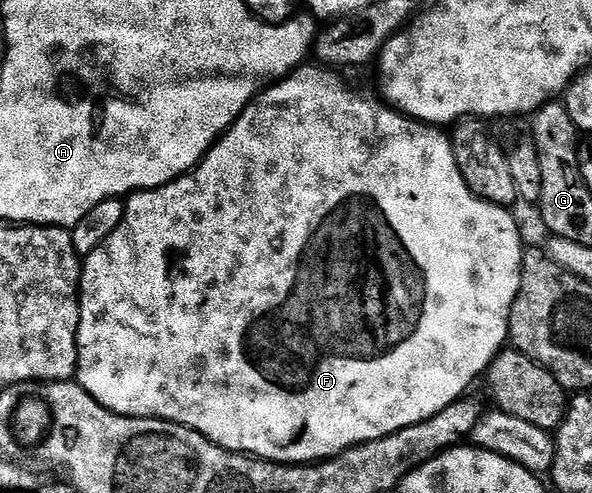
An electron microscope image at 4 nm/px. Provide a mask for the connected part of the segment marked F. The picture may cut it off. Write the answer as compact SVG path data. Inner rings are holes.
M304 64L304 65L302 65L302 66L300 66L300 67L299 67L299 69L297 69L297 70L292 70L292 71L291 71L291 73L290 73L290 74L288 74L288 75L287 75L287 77L286 77L286 78L284 78L284 79L282 79L282 80L279 80L279 81L276 81L276 82L275 82L275 83L274 83L274 84L271 84L271 85L268 85L268 86L267 86L267 87L266 87L266 89L264 89L264 90L263 90L263 91L262 91L262 92L260 92L260 93L258 93L258 94L256 94L256 95L255 95L255 97L254 97L254 98L252 98L252 100L251 100L251 103L250 103L250 104L249 104L249 105L248 105L248 106L246 106L246 108L245 108L245 109L244 109L244 110L242 110L242 112L241 112L241 113L240 113L240 114L239 114L239 119L237 119L237 120L236 120L236 121L235 121L235 123L233 123L233 124L232 124L232 125L231 125L231 128L230 128L230 130L228 130L228 131L227 131L227 133L226 133L226 134L224 134L224 135L223 135L223 137L222 137L222 138L220 138L220 139L219 139L219 141L218 141L218 142L216 142L216 143L215 143L215 145L214 145L214 146L212 146L212 148L211 148L211 150L210 150L210 152L208 152L208 154L206 154L206 156L205 156L205 157L204 157L204 158L203 158L203 160L202 160L202 162L200 162L200 163L199 163L199 165L198 165L198 166L196 166L196 167L195 167L195 169L194 169L194 170L192 170L192 171L191 171L191 173L189 173L189 174L182 174L182 176L180 176L180 178L175 178L175 179L174 179L174 180L172 180L172 182L170 182L170 183L169 183L169 184L165 184L165 185L164 185L164 186L161 186L161 187L159 187L159 189L158 189L158 190L141 190L141 191L138 191L138 192L136 192L136 193L134 193L134 194L132 194L132 195L130 195L130 197L128 197L128 198L127 198L127 199L126 199L126 202L127 202L127 207L125 207L125 208L124 208L124 210L123 210L123 223L121 223L121 224L120 224L120 226L119 226L119 227L117 227L117 228L116 228L116 230L115 230L115 231L113 231L113 232L112 232L112 234L111 234L111 235L109 235L109 236L108 236L108 238L107 238L107 239L105 239L105 240L104 240L104 242L103 242L103 243L101 243L101 244L100 244L100 246L99 246L99 247L97 247L97 248L96 248L96 250L95 250L95 251L93 251L93 252L92 252L92 254L91 254L91 255L89 255L89 256L88 256L88 258L87 258L87 255L86 255L86 258L85 258L85 261L84 261L84 262L83 262L83 263L82 263L82 268L83 268L83 279L81 279L81 280L80 280L80 282L79 282L79 335L78 335L78 336L77 336L77 344L78 344L78 345L79 345L79 369L78 369L78 371L77 371L77 381L78 381L78 383L79 383L79 385L80 385L80 386L83 386L83 387L84 387L84 388L85 388L85 392L89 392L89 396L93 396L93 400L97 400L97 401L98 401L98 402L100 402L100 403L101 403L101 404L102 404L102 406L104 406L104 408L105 408L105 409L106 409L106 410L111 410L111 411L113 411L113 413L114 413L114 414L124 414L124 415L125 415L125 416L129 416L129 417L130 417L130 418L160 418L160 419L161 419L161 420L165 420L165 421L166 421L166 422L176 422L176 423L177 423L177 424L181 424L181 425L182 425L182 426L187 426L187 427L189 427L189 429L191 429L191 430L196 430L196 431L197 431L197 432L201 432L201 433L202 433L202 434L203 434L203 435L204 435L204 436L206 436L206 437L207 437L207 438L208 438L208 440L209 440L209 441L210 441L210 442L215 442L215 443L217 443L217 444L218 444L218 445L219 445L219 446L220 446L220 447L221 447L221 448L225 448L225 449L226 449L226 450L236 450L236 452L237 452L237 453L238 453L238 454L250 454L250 455L251 455L251 457L252 457L252 458L263 458L263 459L264 459L264 460L266 460L266 462L286 462L286 463L288 463L288 464L306 464L306 463L309 463L309 462L321 462L321 461L323 461L323 459L325 459L325 458L332 458L332 457L333 457L333 456L337 456L337 455L338 455L338 454L340 454L340 453L341 453L341 452L345 452L345 451L346 451L346 450L348 450L348 449L349 449L349 448L353 448L353 447L354 447L354 446L360 446L360 445L361 445L361 443L362 443L362 442L372 442L372 441L373 441L373 440L381 440L381 439L382 439L382 438L384 438L384 437L385 437L385 436L389 436L389 435L390 435L390 434L392 434L392 433L393 433L393 432L397 432L397 431L398 431L398 430L400 430L400 429L401 429L401 428L409 428L409 427L410 427L410 426L412 426L412 425L413 425L413 424L417 424L417 423L418 423L418 422L424 422L424 421L425 421L425 420L429 420L429 419L430 419L430 418L432 418L432 417L433 417L433 416L437 416L437 412L441 412L441 411L442 411L442 410L444 410L444 409L445 409L445 408L449 408L449 404L453 404L453 403L454 403L454 402L455 402L455 401L456 401L456 400L458 400L458 399L459 399L459 398L462 398L462 397L464 397L464 395L466 395L466 394L467 394L467 393L468 393L468 391L470 391L470 390L467 390L467 389L469 389L469 388L470 388L470 386L471 386L471 385L473 385L473 384L474 384L474 382L475 382L475 381L477 381L477 380L478 380L478 378L479 378L479 381L480 381L480 379L482 379L482 378L483 378L483 377L484 377L484 375L486 375L486 372L487 372L487 370L488 370L488 369L489 369L489 367L490 367L490 366L491 366L491 362L492 362L492 360L494 360L494 359L495 359L495 357L496 357L496 356L498 356L498 355L499 355L499 353L501 353L501 351L502 351L502 350L503 350L503 349L504 349L504 347L506 347L506 346L507 346L507 345L508 345L508 342L509 342L509 335L510 335L510 333L511 333L511 309L512 309L512 308L513 308L513 304L514 304L514 303L515 303L515 301L516 301L516 300L517 300L517 292L518 292L518 291L519 291L519 289L520 289L520 288L521 288L521 272L522 272L522 271L523 271L523 252L524 252L524 249L525 249L525 243L523 243L523 238L522 238L522 236L521 236L521 235L519 235L519 226L518 226L518 224L517 224L517 223L515 223L515 218L514 218L514 216L513 216L513 215L511 215L511 213L512 213L512 211L511 211L511 210L510 210L510 209L507 209L507 208L504 208L504 207L501 207L501 206L495 206L495 205L494 205L494 204L492 204L492 203L491 203L491 202L487 202L487 201L485 201L485 200L484 200L484 199L483 199L483 198L476 198L476 197L475 197L475 195L474 195L474 194L472 194L472 192L471 192L471 189L469 189L469 188L468 188L468 187L467 187L467 181L465 181L465 179L463 179L463 177L462 177L462 176L461 176L461 172L460 172L460 171L459 171L459 169L458 169L458 168L457 168L457 160L456 160L456 159L455 159L455 153L454 153L454 152L453 152L453 148L452 148L452 147L451 147L451 140L450 140L450 137L447 137L447 136L444 136L444 138L443 138L443 139L441 139L441 140L440 140L440 142L439 142L439 154L435 154L435 138L434 138L434 136L433 136L433 135L431 135L431 134L434 134L434 133L432 133L432 131L431 131L431 130L430 130L430 129L427 129L427 128L425 128L425 126L424 126L424 123L422 123L422 122L416 122L416 121L415 121L415 119L414 119L414 118L409 118L409 117L407 117L407 115L406 115L406 114L401 114L401 113L399 113L399 111L398 111L398 110L396 110L396 109L395 109L395 107L394 107L394 106L392 106L392 105L390 105L390 104L388 104L388 103L387 103L387 102L386 102L386 101L383 101L383 100L380 100L380 99L379 99L379 98L378 98L378 97L376 97L376 98L377 98L377 99L375 99L375 98L370 98L370 96L369 96L369 95L367 95L367 94L362 94L362 92L361 92L361 91L359 91L359 90L354 90L354 88L353 88L353 87L351 87L351 86L350 86L350 84L349 84L349 83L347 83L347 82L346 82L346 80L345 80L345 79L343 79L343 78L342 78L342 76L341 76L341 75L339 75L339 74L342 74L342 73L339 73L339 72L336 72L336 71L335 71L335 70L334 70L334 69L331 69L331 68L328 68L328 67L326 67L326 66L324 66L324 65L322 65L322 64L314 64L314 65L315 65L315 66L310 66L310 64ZM419 190L423 190L423 202L424 202L424 204L425 204L425 205L427 205L427 207L423 207L423 206L411 206L411 205L413 205L413 204L414 204L414 202L415 202L415 201L417 201L417 200L418 200L418 198L419 198Z

